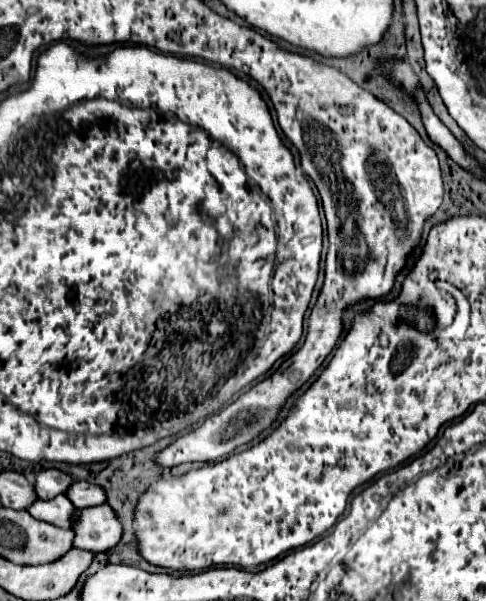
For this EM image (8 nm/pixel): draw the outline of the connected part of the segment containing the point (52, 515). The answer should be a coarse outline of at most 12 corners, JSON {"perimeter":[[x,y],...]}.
{"perimeter":[[66,496],[36,500],[26,510],[38,520],[70,528],[74,506]]}

